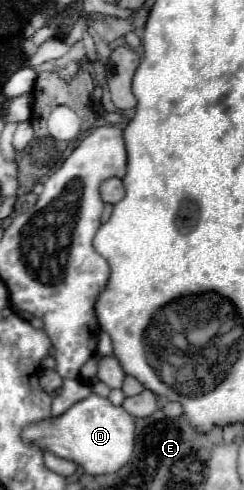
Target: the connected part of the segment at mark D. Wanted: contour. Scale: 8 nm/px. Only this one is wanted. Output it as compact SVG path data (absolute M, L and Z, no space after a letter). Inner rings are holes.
M91 394L73 404L63 416L25 428L23 440L37 444L43 450L51 450L61 458L73 460L89 474L109 474L117 472L117 468L123 468L131 460L135 448L135 418L121 406L113 406L107 398Z

